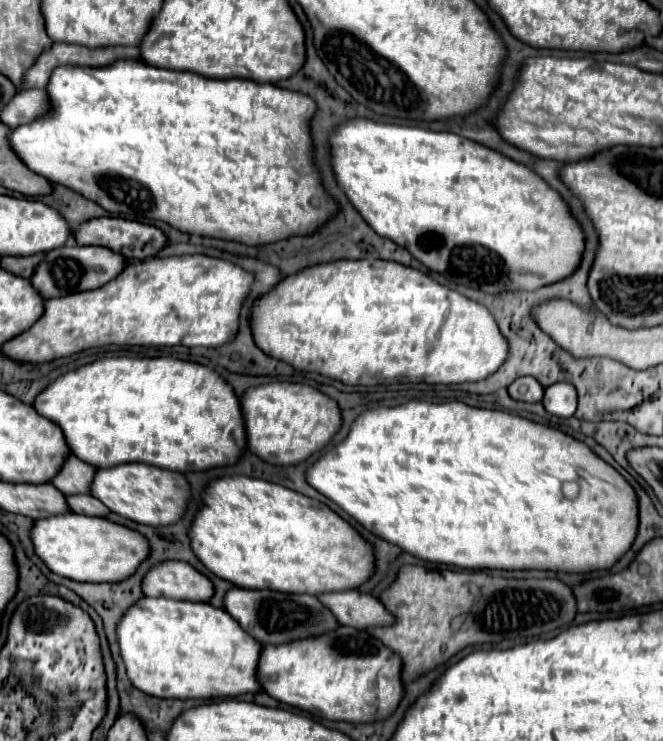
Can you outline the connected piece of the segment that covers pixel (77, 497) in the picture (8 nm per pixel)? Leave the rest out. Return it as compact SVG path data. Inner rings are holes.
M72 494L72 496L66 496L66 504L72 512L76 514L86 514L86 516L106 516L108 510L106 506L92 498L90 494Z

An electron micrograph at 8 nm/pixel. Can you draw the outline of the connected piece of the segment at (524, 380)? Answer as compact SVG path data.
M522 376L510 384L508 392L514 400L520 400L520 402L542 402L544 386L532 376Z

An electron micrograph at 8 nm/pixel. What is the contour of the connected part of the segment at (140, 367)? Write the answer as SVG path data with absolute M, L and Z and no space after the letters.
M104 356L96 362L84 364L76 370L70 370L66 374L62 374L60 378L56 378L52 384L48 384L32 402L34 410L52 420L54 424L60 426L60 430L64 432L66 444L70 448L72 454L76 454L80 460L96 466L96 468L108 468L108 466L118 466L124 462L148 462L152 466L164 466L168 470L176 470L176 472L198 472L198 470L208 470L208 468L216 468L216 466L226 466L226 464L234 464L240 454L246 448L246 438L244 438L244 422L240 416L240 404L238 404L238 396L232 392L232 388L210 368L194 364L194 362L184 362L184 360L176 360L176 358L130 358L130 356Z

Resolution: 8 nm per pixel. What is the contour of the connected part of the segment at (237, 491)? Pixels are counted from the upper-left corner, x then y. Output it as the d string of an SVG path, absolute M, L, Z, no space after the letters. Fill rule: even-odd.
M248 476L212 478L202 492L202 508L196 512L190 528L190 548L196 558L218 578L240 588L280 590L280 592L338 592L366 582L374 570L372 546L344 522L326 504L304 494Z

